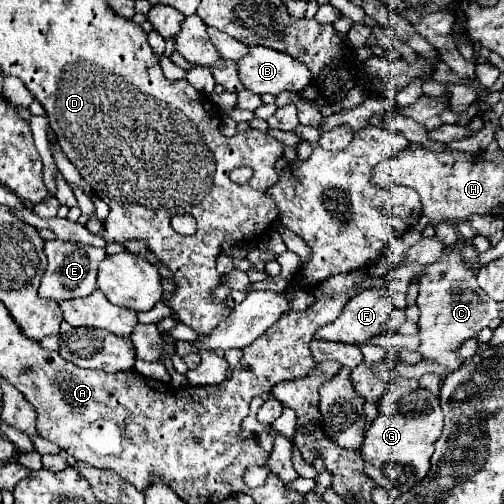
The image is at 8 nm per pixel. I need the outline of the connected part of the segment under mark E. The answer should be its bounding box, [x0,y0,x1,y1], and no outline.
[38,239,106,301]

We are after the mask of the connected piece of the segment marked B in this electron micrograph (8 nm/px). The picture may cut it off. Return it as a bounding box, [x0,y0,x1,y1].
[236,45,312,95]

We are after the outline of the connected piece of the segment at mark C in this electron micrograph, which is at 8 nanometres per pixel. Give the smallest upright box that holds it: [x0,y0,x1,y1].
[418,251,500,379]

